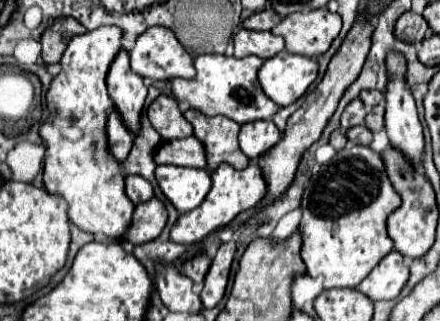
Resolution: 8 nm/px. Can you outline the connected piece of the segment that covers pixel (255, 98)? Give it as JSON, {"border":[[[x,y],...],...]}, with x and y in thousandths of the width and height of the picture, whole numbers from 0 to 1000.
{"border":[[[461,168],[443,181],[448,237],[434,249],[393,243],[389,280],[407,318],[434,324],[434,336],[470,355],[470,361],[516,361],[543,386],[561,386],[575,374],[611,374],[634,330],[602,299],[584,255],[584,218],[593,212],[598,187],[580,174],[557,181],[516,181],[493,168]]]}

